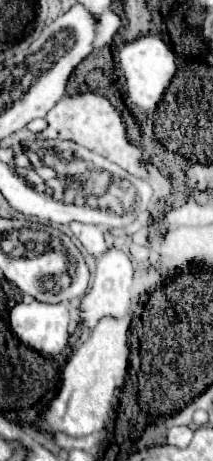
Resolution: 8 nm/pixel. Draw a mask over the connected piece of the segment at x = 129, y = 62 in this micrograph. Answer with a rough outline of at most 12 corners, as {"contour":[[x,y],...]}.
{"contour":[[159,35],[125,43],[115,57],[129,103],[153,111],[175,75]]}

